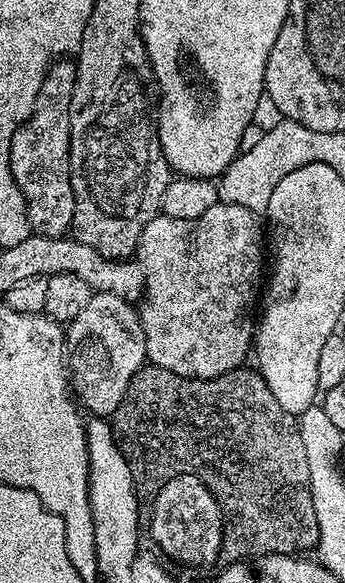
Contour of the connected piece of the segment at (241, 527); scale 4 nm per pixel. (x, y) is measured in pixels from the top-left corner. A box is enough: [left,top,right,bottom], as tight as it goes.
[113,364,319,560]

